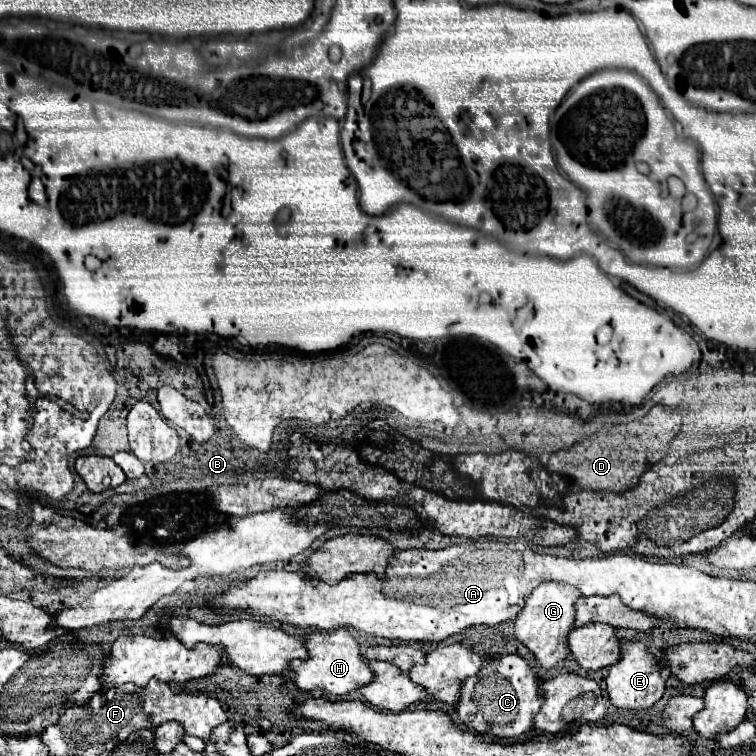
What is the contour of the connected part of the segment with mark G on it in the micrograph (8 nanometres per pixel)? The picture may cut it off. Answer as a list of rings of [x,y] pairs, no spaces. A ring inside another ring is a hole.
[[[552,581],[542,583],[528,597],[522,613],[514,621],[516,639],[532,651],[532,655],[536,657],[536,661],[544,669],[556,667],[570,653],[566,649],[566,633],[574,627],[574,603],[576,603],[578,597],[580,597],[580,593],[574,587],[558,585],[558,583],[552,583]]]

